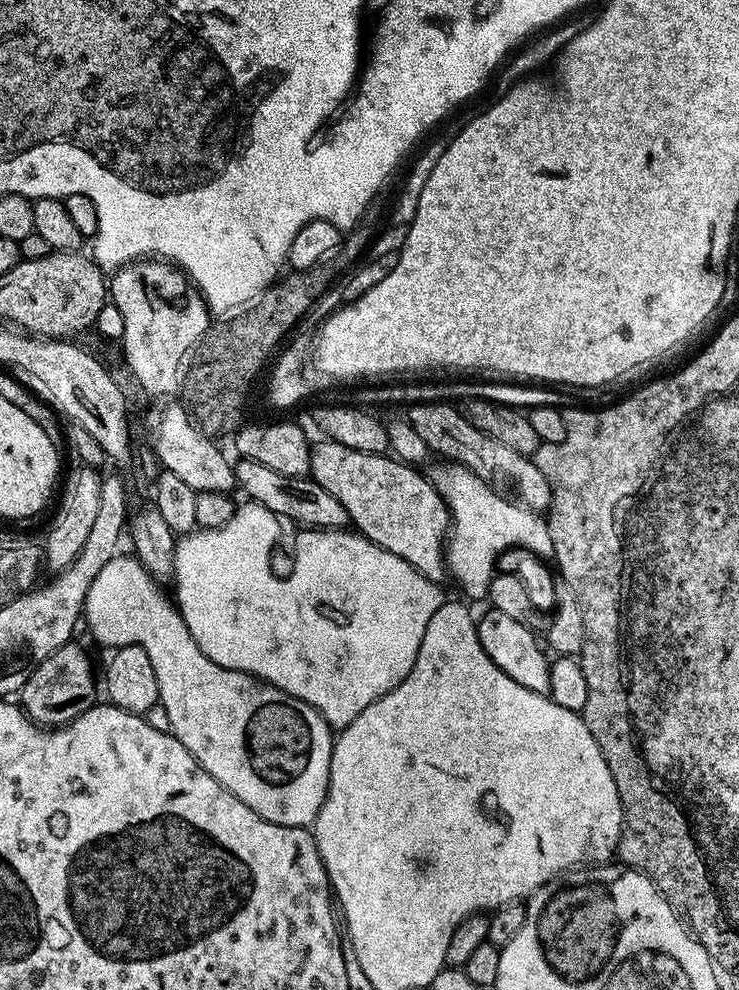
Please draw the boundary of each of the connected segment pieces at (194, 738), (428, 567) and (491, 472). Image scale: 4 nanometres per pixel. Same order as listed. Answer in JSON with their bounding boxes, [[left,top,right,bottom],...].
[[83,554,334,828],[310,438,450,582],[406,402,552,513]]

